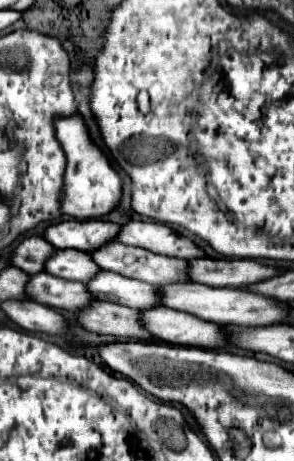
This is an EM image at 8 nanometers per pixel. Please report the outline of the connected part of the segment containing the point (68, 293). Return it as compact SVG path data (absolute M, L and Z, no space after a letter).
M39 272L31 276L27 294L31 300L39 304L59 310L69 310L69 312L79 312L87 308L91 302L95 302L83 282L55 278L47 272Z

